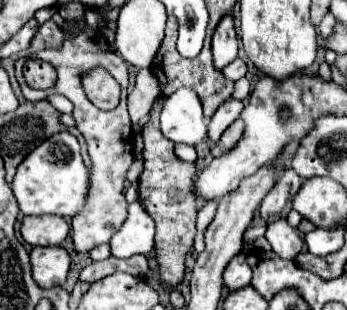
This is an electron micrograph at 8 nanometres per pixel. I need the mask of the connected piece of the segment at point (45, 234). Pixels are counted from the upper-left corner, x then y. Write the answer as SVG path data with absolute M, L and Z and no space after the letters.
M42 216L42 218L24 218L22 220L22 238L32 246L60 246L70 232L70 226L64 218Z

